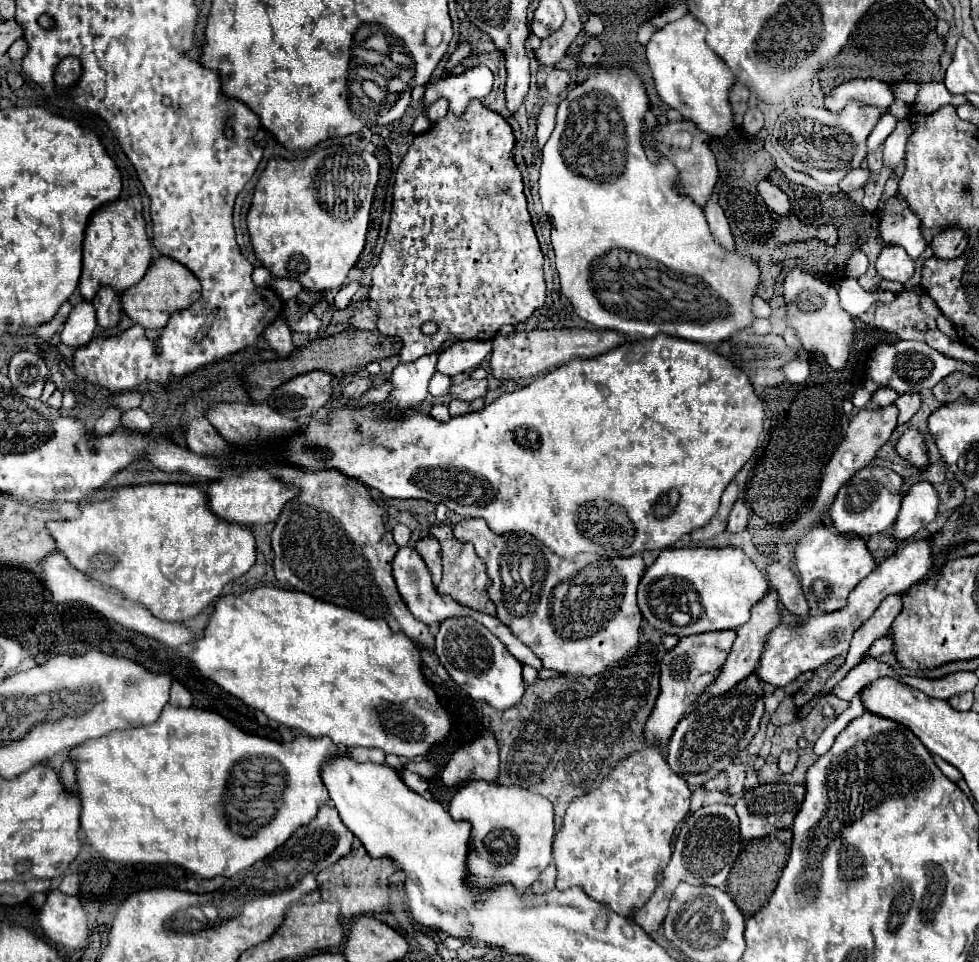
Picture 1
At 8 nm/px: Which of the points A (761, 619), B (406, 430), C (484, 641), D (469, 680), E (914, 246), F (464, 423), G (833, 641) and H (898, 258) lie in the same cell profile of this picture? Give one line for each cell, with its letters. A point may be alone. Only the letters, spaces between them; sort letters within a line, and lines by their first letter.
A
B F
C D
E
G
H

